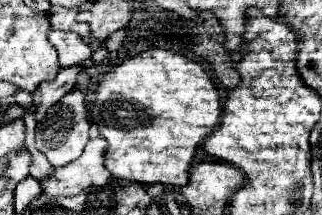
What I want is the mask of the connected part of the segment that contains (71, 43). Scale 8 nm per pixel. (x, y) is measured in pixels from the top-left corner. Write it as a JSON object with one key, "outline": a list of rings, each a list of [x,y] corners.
{"outline":[[[50,29],[48,41],[58,49],[58,59],[62,67],[78,65],[92,57],[90,45],[80,35],[66,35],[64,31]]]}

